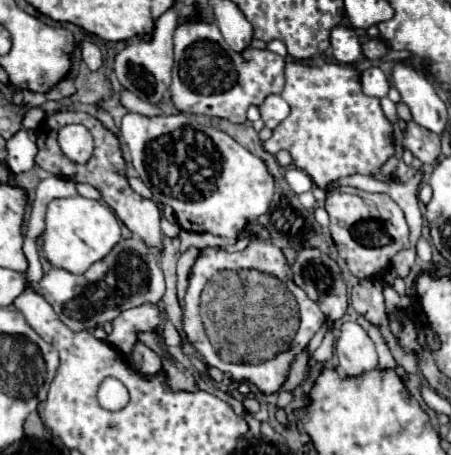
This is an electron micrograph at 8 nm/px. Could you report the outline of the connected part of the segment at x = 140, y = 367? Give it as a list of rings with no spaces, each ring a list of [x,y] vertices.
[[[138,341],[131,353],[136,369],[142,374],[156,374],[160,368],[162,368],[162,362],[160,362],[160,356],[156,352],[152,352],[146,344]]]

